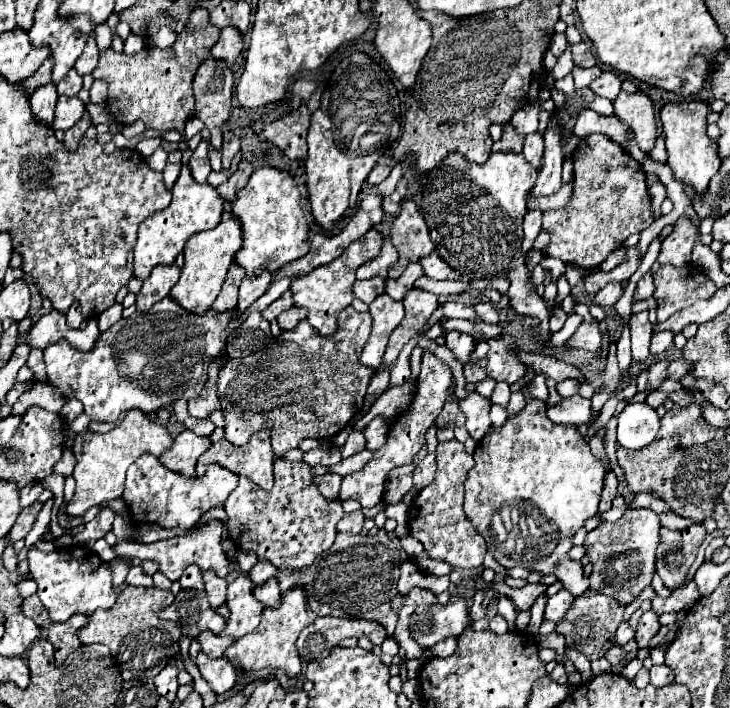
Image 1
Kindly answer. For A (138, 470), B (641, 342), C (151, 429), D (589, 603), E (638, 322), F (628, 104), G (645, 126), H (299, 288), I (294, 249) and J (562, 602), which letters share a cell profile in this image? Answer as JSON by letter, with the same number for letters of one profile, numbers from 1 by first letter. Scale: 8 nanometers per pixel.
{"A":1,"B":2,"C":3,"D":4,"E":2,"F":5,"G":5,"H":6,"I":7,"J":8}

